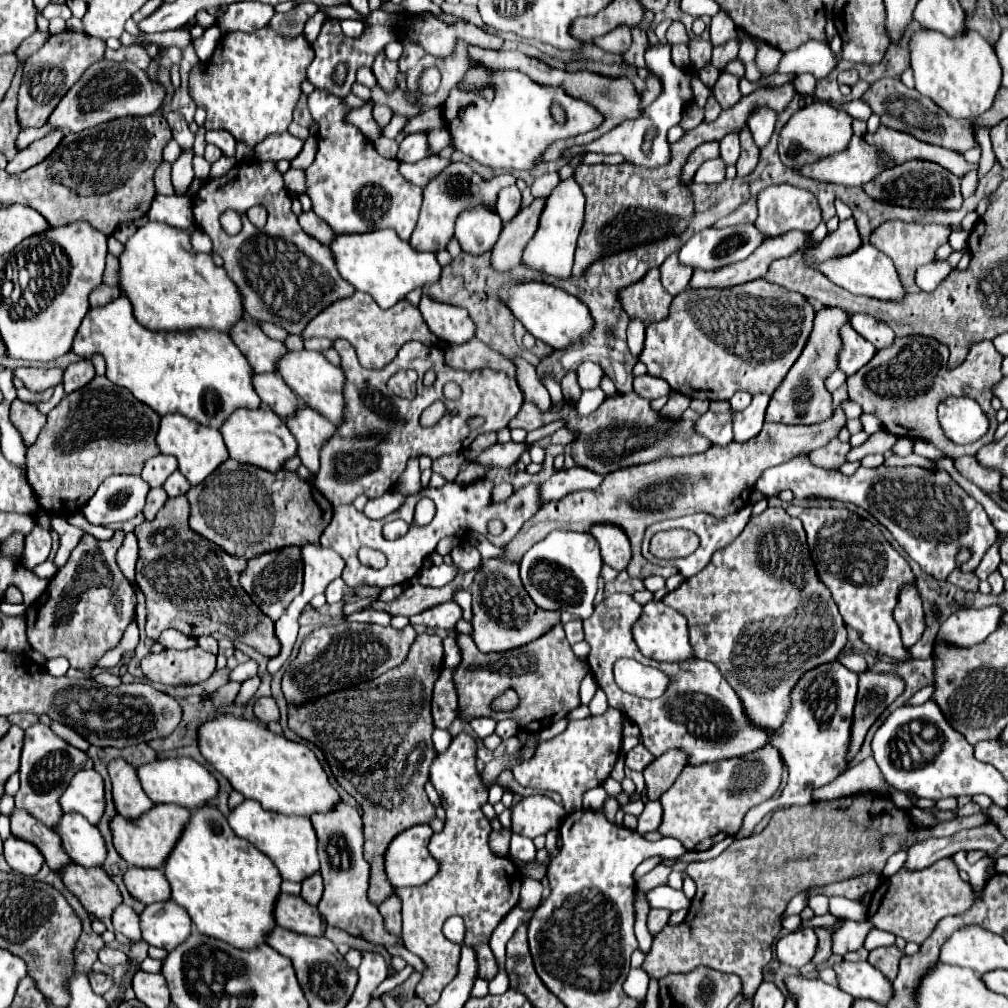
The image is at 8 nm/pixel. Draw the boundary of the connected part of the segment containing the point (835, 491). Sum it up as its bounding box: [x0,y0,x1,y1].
[756,455,998,579]

